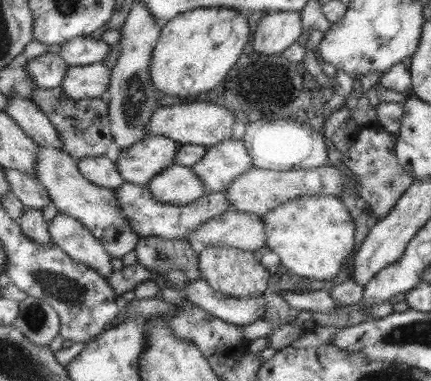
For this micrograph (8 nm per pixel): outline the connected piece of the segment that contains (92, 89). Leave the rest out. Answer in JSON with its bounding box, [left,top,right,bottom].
[61,62,112,101]

